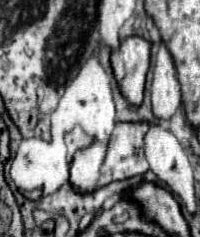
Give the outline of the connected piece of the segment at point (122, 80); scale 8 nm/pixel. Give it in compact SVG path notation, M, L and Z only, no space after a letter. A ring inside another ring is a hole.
M131 35L131 37L125 37L117 49L111 51L111 63L113 63L113 71L115 71L115 77L121 85L121 91L125 95L125 99L131 103L131 105L141 105L143 101L143 87L145 87L145 77L147 77L147 71L149 71L149 65L151 65L151 43L139 35Z

